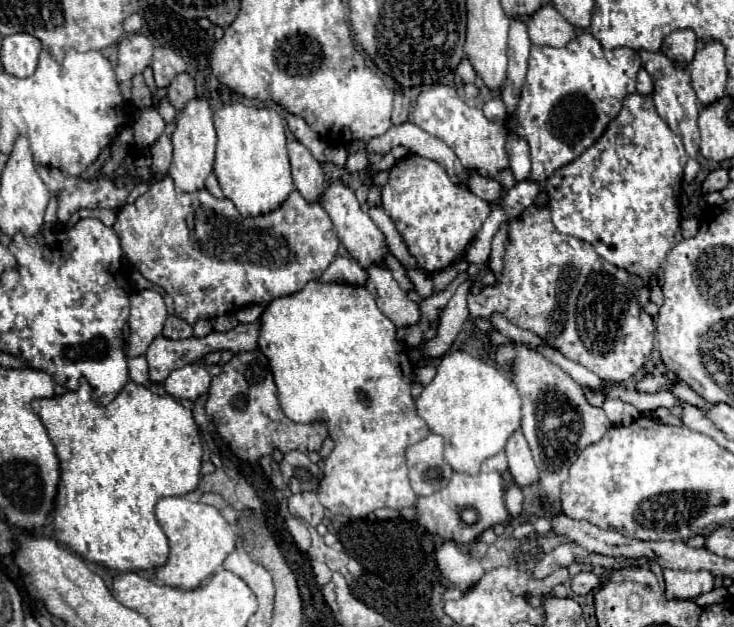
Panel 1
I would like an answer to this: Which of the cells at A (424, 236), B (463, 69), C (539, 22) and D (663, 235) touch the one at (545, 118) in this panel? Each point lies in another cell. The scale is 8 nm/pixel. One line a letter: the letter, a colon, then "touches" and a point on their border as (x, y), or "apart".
A: apart
B: apart
C: touches (554, 46)
D: touches (592, 144)

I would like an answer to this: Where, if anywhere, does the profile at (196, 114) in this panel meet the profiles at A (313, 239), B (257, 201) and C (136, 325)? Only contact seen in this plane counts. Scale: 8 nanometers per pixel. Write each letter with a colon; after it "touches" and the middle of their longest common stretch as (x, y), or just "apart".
A: touches (182, 192)
B: touches (216, 140)
C: apart

